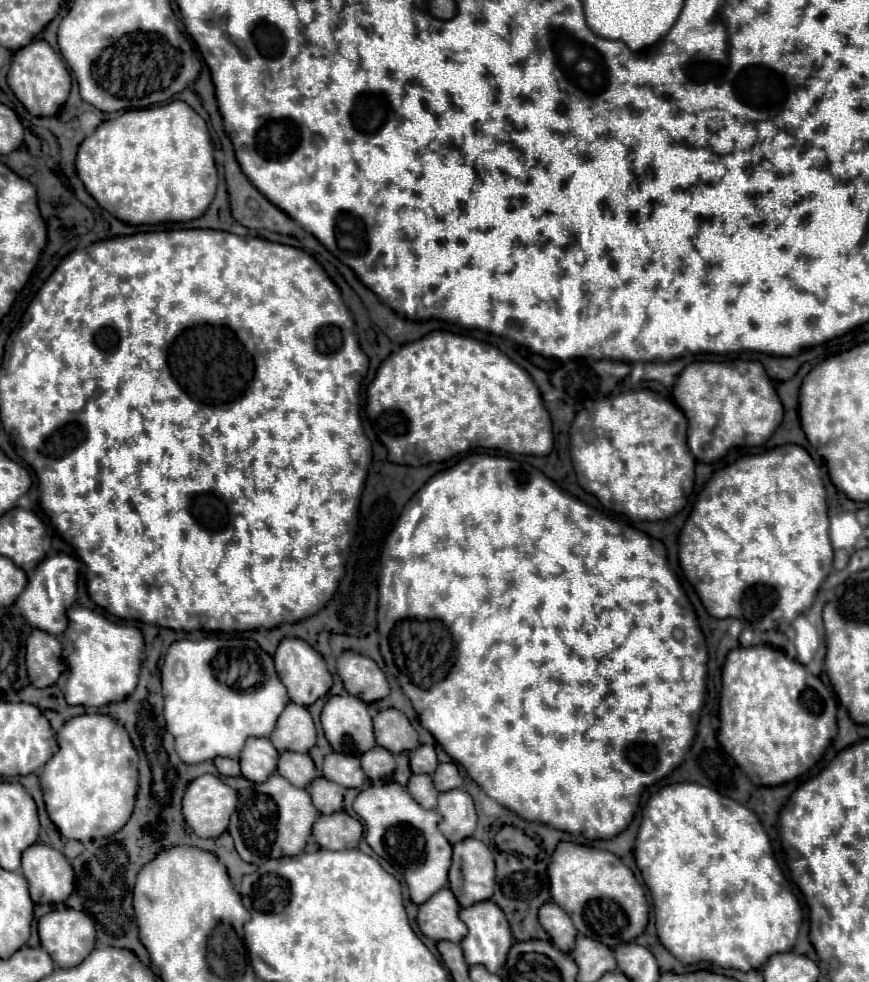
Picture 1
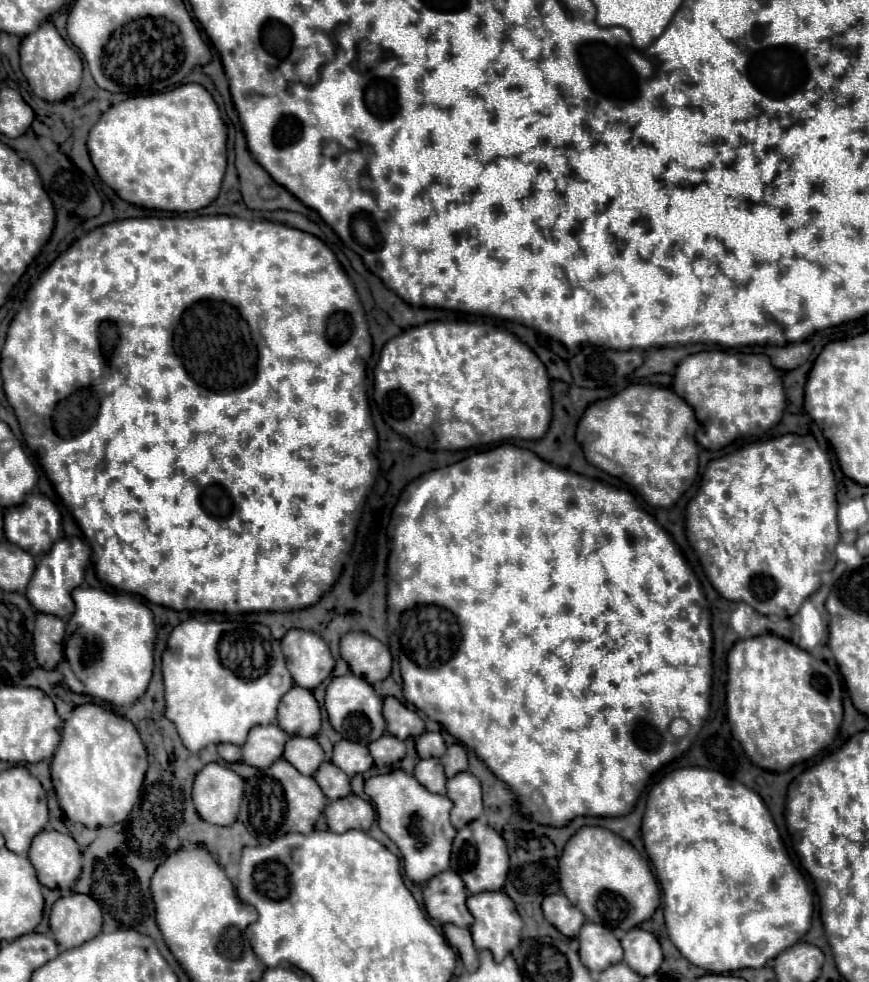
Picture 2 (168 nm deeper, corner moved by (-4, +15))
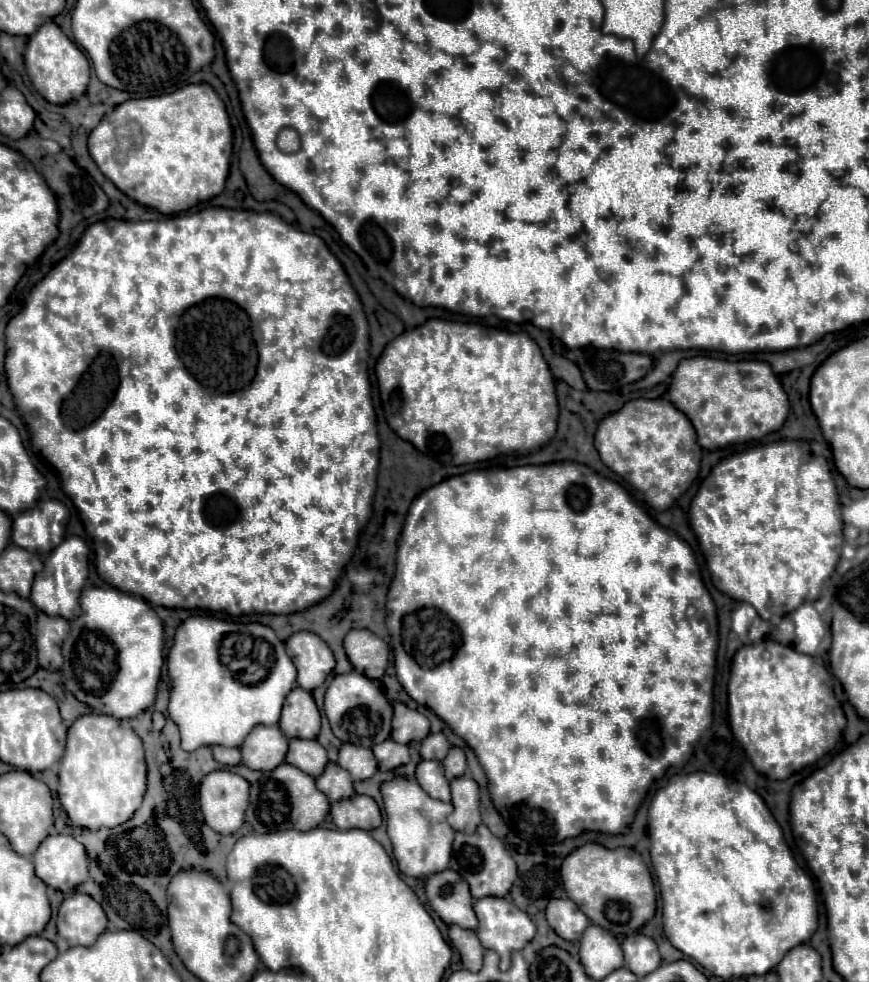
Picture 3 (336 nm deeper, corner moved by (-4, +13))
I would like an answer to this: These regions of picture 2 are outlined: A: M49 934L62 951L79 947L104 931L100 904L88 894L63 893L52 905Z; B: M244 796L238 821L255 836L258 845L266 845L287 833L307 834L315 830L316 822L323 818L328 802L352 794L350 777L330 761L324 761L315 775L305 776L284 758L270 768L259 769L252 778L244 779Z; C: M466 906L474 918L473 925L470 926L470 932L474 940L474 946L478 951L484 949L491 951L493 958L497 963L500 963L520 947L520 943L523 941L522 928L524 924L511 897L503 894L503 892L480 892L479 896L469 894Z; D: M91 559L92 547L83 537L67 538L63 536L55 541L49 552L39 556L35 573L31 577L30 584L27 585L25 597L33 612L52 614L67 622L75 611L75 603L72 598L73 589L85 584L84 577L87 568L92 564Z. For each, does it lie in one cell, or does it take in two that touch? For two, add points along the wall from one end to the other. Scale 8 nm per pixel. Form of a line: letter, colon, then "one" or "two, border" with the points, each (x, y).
A: one
B: two, border (313, 777), (322, 794), (329, 801)
C: one
D: one

